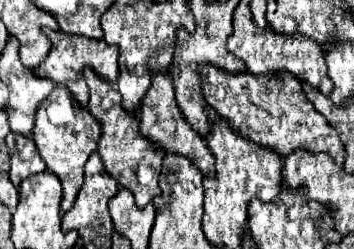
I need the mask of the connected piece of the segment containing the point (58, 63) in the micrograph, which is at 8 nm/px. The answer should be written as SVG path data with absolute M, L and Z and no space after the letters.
M44 28L44 34L52 40L52 50L46 56L46 60L34 70L36 76L46 76L58 84L66 84L68 90L72 92L74 100L86 108L88 104L88 86L84 80L84 70L92 68L102 80L106 82L116 82L118 80L118 48L108 46L104 40L92 40L86 36L74 36L74 34L64 34L64 32L54 32L50 28Z

